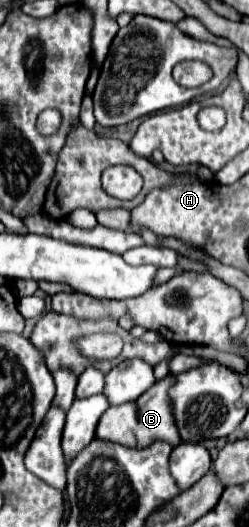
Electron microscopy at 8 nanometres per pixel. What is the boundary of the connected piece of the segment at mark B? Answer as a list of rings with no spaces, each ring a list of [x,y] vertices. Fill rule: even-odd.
[[[173,374],[165,376],[163,380],[155,382],[143,396],[137,398],[137,402],[127,402],[121,406],[111,406],[99,420],[97,424],[97,438],[105,438],[111,442],[119,442],[125,446],[147,446],[149,442],[155,440],[165,440],[171,446],[177,446],[181,442],[177,424],[175,424],[175,412],[173,412],[173,402],[169,396],[169,390],[177,384],[177,378]]]

